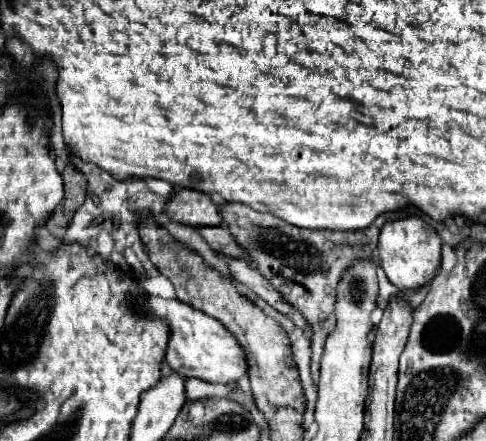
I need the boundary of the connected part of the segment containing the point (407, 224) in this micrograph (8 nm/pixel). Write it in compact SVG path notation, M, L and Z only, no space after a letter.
M411 215L407 219L397 219L393 223L387 223L381 229L377 253L379 253L381 267L387 273L389 281L401 293L405 293L405 291L421 289L435 279L439 265L441 265L441 245L443 243L441 243L441 237L437 235L437 231L431 225L423 223L421 217Z

